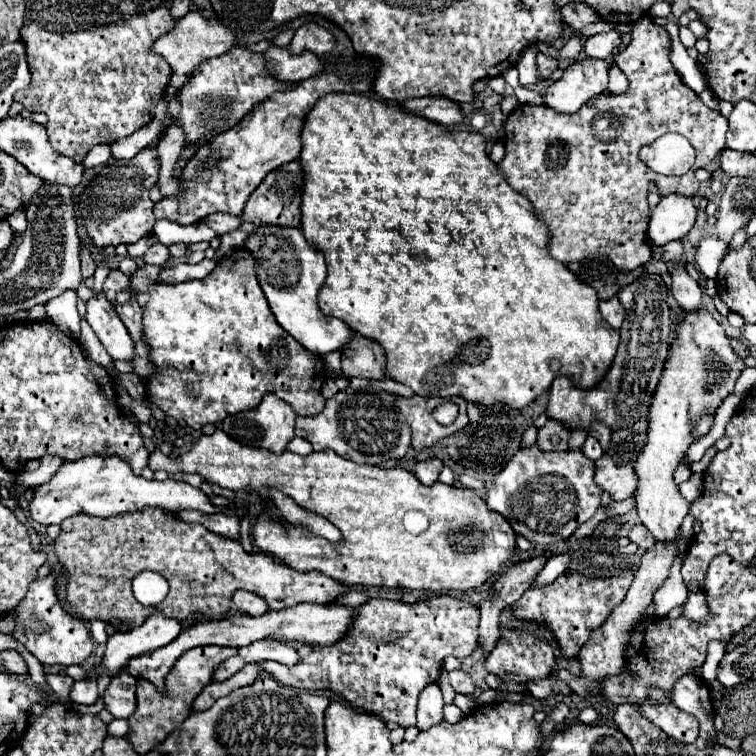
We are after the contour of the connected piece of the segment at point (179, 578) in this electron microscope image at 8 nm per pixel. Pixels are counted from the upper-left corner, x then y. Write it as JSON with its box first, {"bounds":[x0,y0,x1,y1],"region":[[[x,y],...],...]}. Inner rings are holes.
{"bounds":[53,508,347,632],"region":[[[159,508],[151,510],[141,510],[141,512],[127,512],[127,514],[117,514],[109,518],[95,518],[87,514],[75,514],[73,518],[63,520],[61,532],[57,540],[53,542],[55,556],[59,564],[67,570],[69,582],[67,582],[67,602],[73,614],[77,614],[85,622],[93,620],[103,620],[111,624],[119,632],[133,630],[141,626],[151,614],[159,612],[175,620],[187,620],[195,612],[201,612],[203,616],[209,618],[221,618],[227,616],[229,606],[231,606],[231,596],[237,588],[247,588],[249,592],[255,592],[263,596],[269,604],[271,610],[283,610],[287,606],[295,606],[301,602],[311,602],[311,604],[327,604],[331,598],[337,598],[339,594],[345,594],[347,588],[333,578],[327,578],[321,572],[299,572],[293,570],[291,566],[283,566],[283,562],[275,562],[271,554],[263,552],[245,552],[241,542],[217,536],[209,532],[203,524],[199,522],[183,522],[177,516],[163,512]],[[143,570],[153,570],[161,574],[169,582],[169,594],[163,602],[157,606],[143,606],[137,602],[131,590],[131,582],[137,576],[137,572]]]}

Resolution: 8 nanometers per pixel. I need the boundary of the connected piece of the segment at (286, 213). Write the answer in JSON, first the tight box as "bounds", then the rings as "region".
{"bounds":[241,160,301,228],"region":[[[297,160],[283,164],[279,170],[271,172],[265,180],[263,186],[259,186],[259,190],[255,190],[255,194],[247,200],[245,210],[241,214],[241,218],[245,222],[255,224],[255,228],[259,226],[283,226],[283,228],[297,228],[299,226],[299,218],[301,218],[301,166]]]}

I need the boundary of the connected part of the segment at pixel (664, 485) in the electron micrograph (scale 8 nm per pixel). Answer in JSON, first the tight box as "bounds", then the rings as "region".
{"bounds":[635,310,745,544],"region":[[[705,310],[685,314],[685,322],[677,328],[671,348],[671,356],[665,362],[665,370],[655,388],[649,410],[649,438],[635,462],[639,476],[639,486],[635,492],[637,514],[643,526],[661,544],[675,540],[679,526],[689,512],[689,502],[681,498],[679,488],[673,484],[673,472],[679,466],[679,458],[683,458],[689,444],[693,442],[691,422],[695,422],[703,410],[711,410],[711,406],[717,410],[723,398],[733,392],[733,386],[745,368],[733,352],[721,324]]]}

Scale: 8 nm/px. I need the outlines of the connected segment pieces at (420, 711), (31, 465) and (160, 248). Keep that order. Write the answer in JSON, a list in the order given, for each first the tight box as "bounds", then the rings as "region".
[{"bounds":[417,684,443,730],"region":[[[437,684],[427,686],[419,694],[419,704],[417,704],[417,728],[427,730],[443,720],[443,698],[441,698],[441,688]]]},{"bounds":[17,454,63,488],"region":[[[47,454],[43,458],[31,460],[23,466],[21,472],[17,472],[17,484],[25,484],[31,488],[41,486],[51,480],[51,476],[59,470],[61,464],[63,464],[63,458],[59,458],[55,454]]]},{"bounds":[145,244,171,266],"region":[[[153,244],[149,250],[147,250],[147,254],[145,254],[145,262],[147,264],[153,264],[153,266],[163,266],[167,260],[171,258],[171,254],[169,254],[169,250],[163,246],[163,244]]]}]

